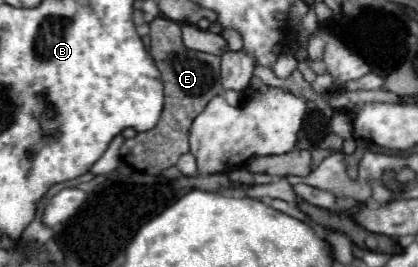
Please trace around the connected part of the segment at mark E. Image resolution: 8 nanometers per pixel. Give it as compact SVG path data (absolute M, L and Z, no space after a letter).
M158 16L156 20L150 22L150 38L152 38L150 54L164 80L164 94L166 94L164 112L156 128L126 140L120 146L120 156L134 170L158 176L166 168L174 166L182 154L188 152L188 132L192 120L202 112L202 108L206 108L206 104L214 96L220 94L222 86L220 86L220 56L188 50L182 44L178 22Z

